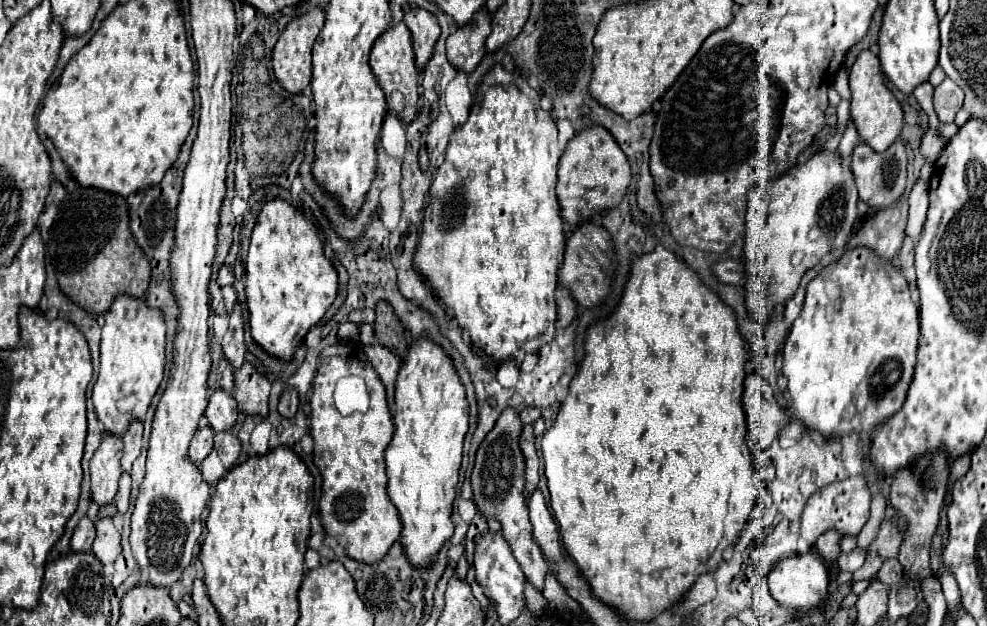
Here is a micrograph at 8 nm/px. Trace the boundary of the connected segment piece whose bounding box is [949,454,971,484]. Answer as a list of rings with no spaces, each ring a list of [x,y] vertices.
[[[971,454],[969,456],[961,456],[961,460],[955,460],[953,462],[953,470],[951,470],[951,478],[949,478],[949,484],[953,484],[957,478],[961,478],[971,466]]]

